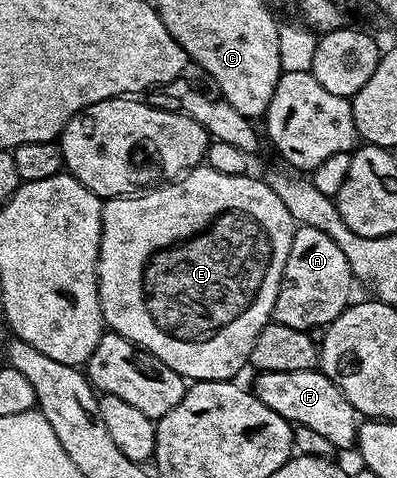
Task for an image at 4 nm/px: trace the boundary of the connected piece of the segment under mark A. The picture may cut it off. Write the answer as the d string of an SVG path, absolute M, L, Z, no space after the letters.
M298 226L285 262L279 291L273 306L273 319L279 325L310 332L313 326L328 327L350 306L349 290L355 287L353 270L343 257L343 249L319 229Z

